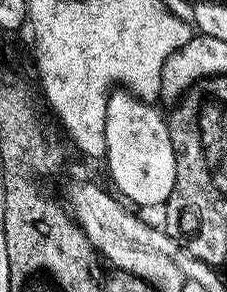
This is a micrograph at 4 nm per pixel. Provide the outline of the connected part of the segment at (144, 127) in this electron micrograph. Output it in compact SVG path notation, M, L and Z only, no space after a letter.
M116 90L108 97L104 122L104 156L108 160L108 172L116 183L115 191L125 201L133 200L144 208L167 205L176 177L176 155L170 142L168 121L152 107L156 106L127 90Z

